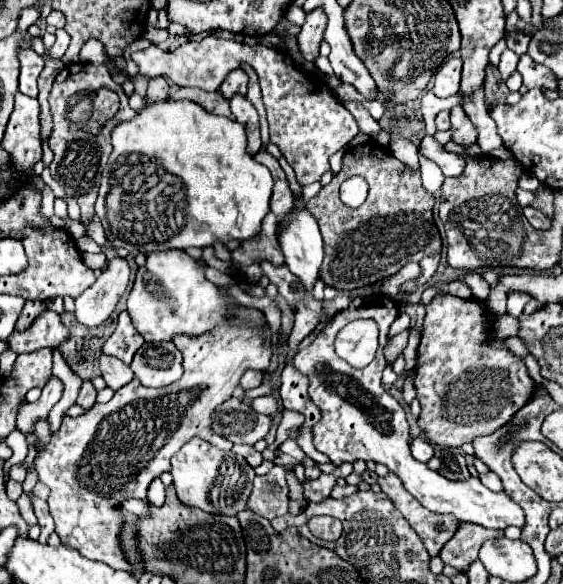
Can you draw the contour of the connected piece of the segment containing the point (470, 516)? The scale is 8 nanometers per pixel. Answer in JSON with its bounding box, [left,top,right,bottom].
[293,294,525,530]

